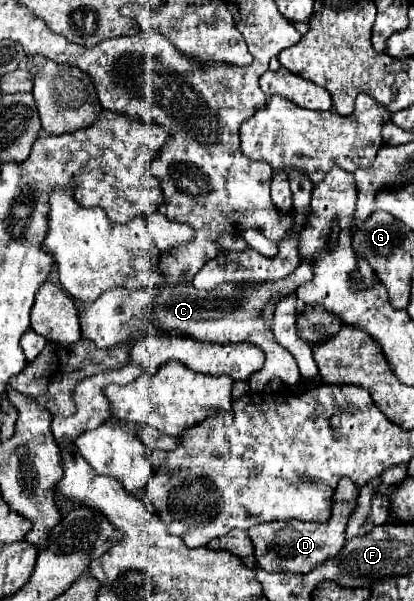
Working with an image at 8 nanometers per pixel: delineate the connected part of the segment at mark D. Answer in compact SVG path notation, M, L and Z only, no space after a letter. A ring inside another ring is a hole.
M342 478L332 494L332 516L326 522L270 522L258 524L248 530L248 536L254 544L254 558L266 572L310 572L314 566L320 566L324 560L336 556L346 542L346 526L356 508L358 488L350 478ZM278 534L278 544L274 544Z

